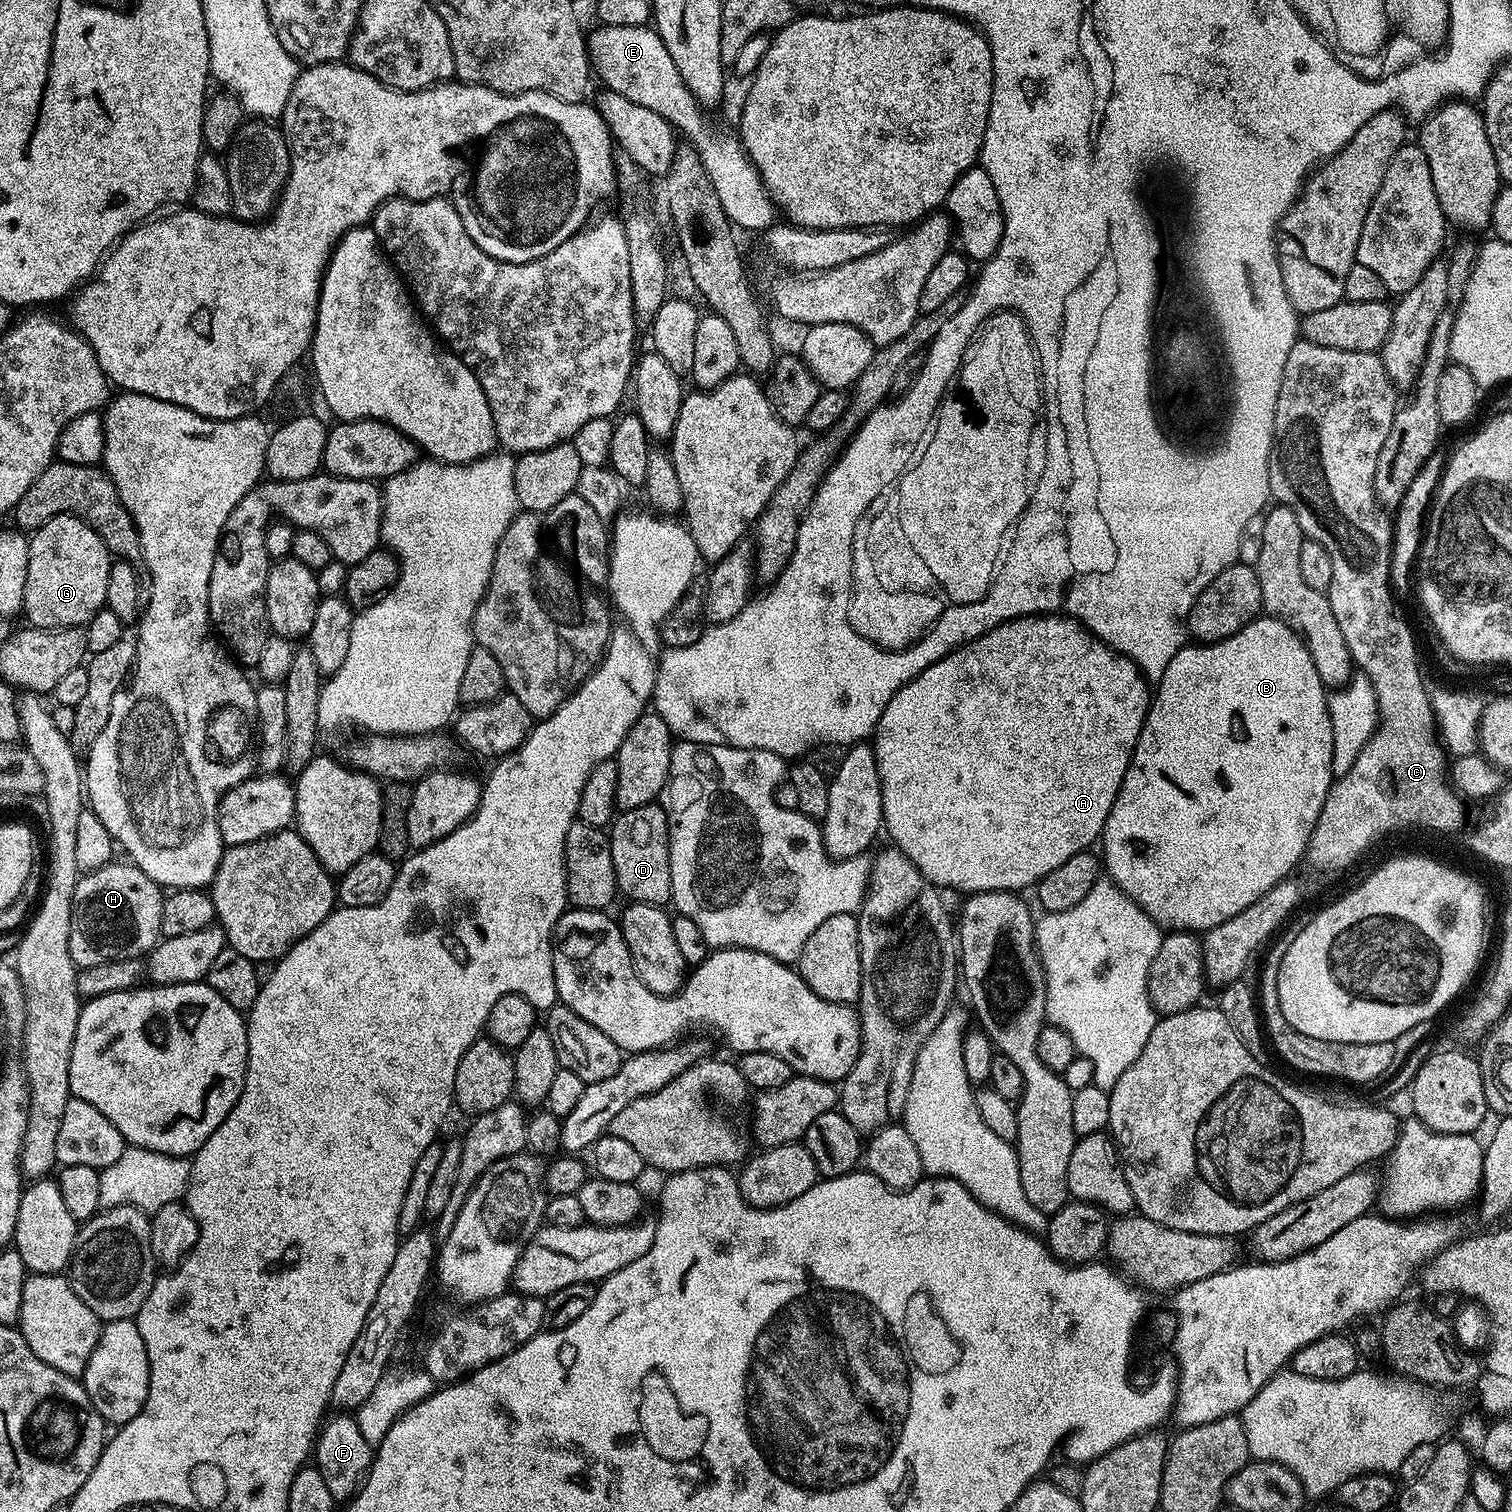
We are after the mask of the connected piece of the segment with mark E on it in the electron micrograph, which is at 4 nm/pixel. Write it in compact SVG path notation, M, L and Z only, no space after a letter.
M596 26L586 36L591 67L604 79L603 87L610 92L622 94L622 98L630 98L630 102L638 102L638 106L647 106L654 114L662 114L668 123L696 151L702 166L706 166L706 174L710 174L710 182L714 182L714 191L718 193L718 202L722 202L722 210L726 210L729 220L737 229L749 228L756 234L773 226L778 216L778 209L768 195L758 170L752 159L746 154L739 135L723 132L716 128L709 113L686 90L686 82L682 82L682 74L678 74L678 66L674 66L674 58L670 58L670 50L662 42L662 38L652 26Z

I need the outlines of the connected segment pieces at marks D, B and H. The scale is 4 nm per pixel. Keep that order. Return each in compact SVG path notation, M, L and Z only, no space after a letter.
M659 803L620 812L610 825L610 854L614 858L619 895L637 904L667 905L672 899L668 816Z
M1257 618L1251 620L1238 634L1216 644L1193 643L1185 646L1170 658L1166 674L1155 685L1154 695L1148 705L1142 730L1136 739L1130 766L1124 775L1122 786L1114 798L1114 806L1104 823L1102 864L1113 884L1117 884L1134 903L1161 929L1173 932L1203 934L1214 926L1242 914L1246 906L1258 902L1274 885L1293 875L1292 867L1303 861L1308 849L1308 839L1326 802L1326 794L1332 788L1332 723L1328 713L1326 685L1314 670L1314 658L1299 634L1290 630L1281 620Z
M113 862L81 875L72 899L70 958L77 969L102 962L135 960L152 951L161 939L165 893L131 862Z

